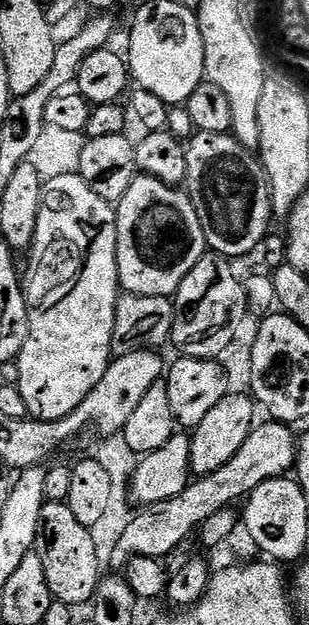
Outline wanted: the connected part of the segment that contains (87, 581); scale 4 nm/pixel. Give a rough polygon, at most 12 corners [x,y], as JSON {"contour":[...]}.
{"contour":[[45,503],[38,555],[55,599],[79,606],[102,579],[90,529]]}

